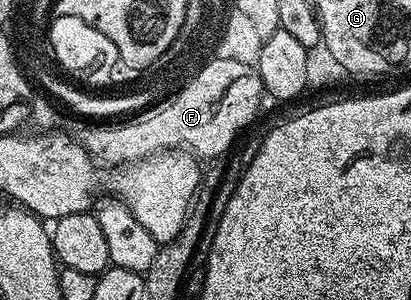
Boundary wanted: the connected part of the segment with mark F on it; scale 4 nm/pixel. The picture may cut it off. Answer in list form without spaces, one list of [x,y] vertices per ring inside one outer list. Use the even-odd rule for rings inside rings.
[[[215,55],[173,96],[160,99],[118,123],[84,124],[87,126],[73,133],[73,137],[91,158],[107,167],[143,161],[165,149],[187,150],[199,159],[219,159],[236,144],[235,136],[258,115],[259,100],[264,97],[254,64]]]

